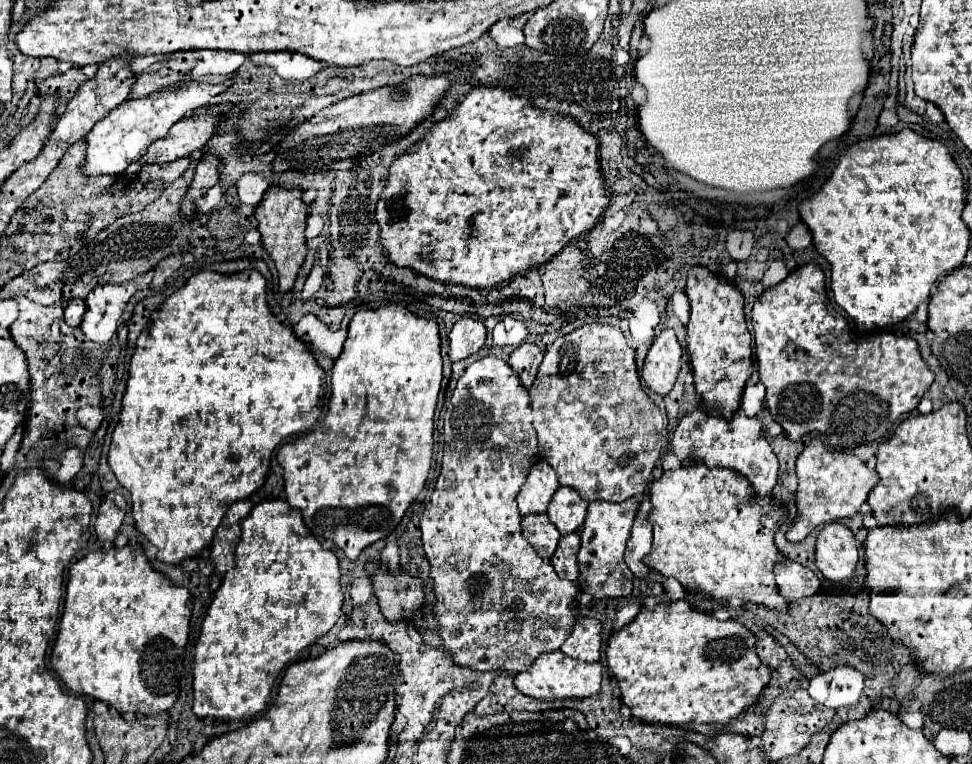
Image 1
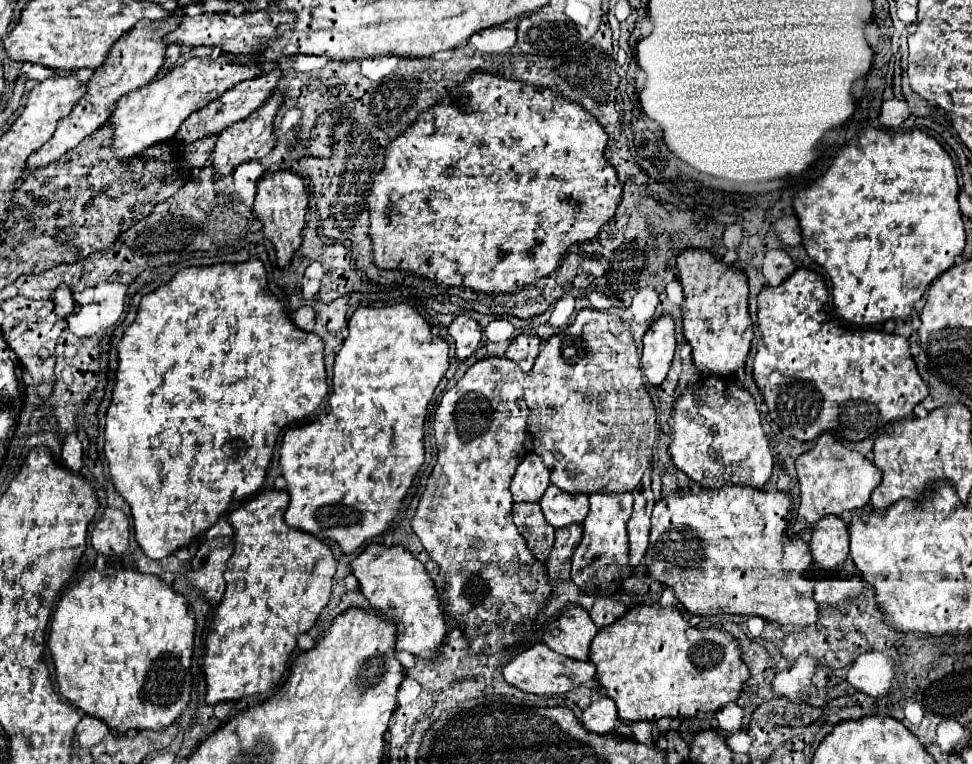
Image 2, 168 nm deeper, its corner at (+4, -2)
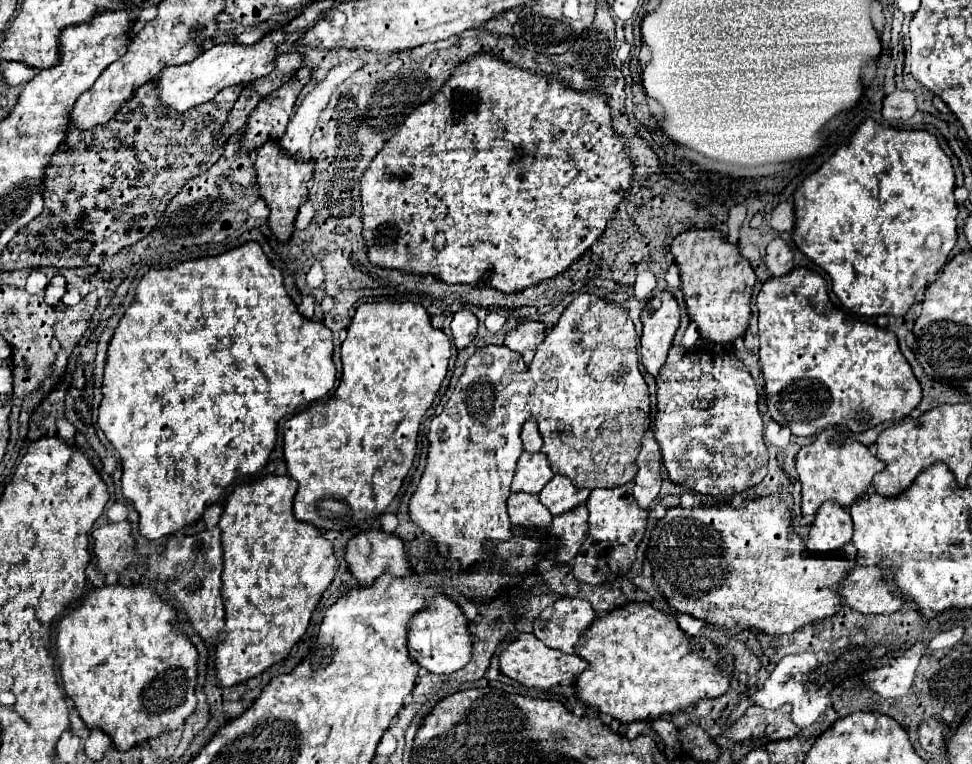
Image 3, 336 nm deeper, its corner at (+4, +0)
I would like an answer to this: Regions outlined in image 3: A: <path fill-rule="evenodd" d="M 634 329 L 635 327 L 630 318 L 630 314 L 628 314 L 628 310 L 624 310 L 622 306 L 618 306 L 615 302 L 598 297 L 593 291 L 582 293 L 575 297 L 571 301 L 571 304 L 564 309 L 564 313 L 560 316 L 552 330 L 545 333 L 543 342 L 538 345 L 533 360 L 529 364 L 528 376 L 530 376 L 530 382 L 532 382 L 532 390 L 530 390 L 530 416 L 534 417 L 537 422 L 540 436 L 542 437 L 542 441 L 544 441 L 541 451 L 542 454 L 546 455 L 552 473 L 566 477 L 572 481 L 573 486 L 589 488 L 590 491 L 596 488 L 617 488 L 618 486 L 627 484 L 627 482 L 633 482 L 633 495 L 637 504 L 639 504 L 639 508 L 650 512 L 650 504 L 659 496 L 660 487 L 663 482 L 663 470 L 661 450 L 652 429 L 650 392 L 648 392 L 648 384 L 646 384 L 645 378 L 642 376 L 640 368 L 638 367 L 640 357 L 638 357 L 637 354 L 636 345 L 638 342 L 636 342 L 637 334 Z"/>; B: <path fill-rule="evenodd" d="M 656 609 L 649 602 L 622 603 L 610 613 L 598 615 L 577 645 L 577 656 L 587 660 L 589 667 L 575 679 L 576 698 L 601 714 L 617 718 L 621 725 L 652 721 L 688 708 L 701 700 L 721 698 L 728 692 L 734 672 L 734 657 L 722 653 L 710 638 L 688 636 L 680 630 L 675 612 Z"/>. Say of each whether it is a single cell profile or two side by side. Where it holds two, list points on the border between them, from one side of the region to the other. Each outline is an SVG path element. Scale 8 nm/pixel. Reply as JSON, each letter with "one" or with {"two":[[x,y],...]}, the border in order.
{"A":{"two":[[651,428],[643,436],[640,451],[635,457],[636,473],[633,481]]},"B":"one"}

